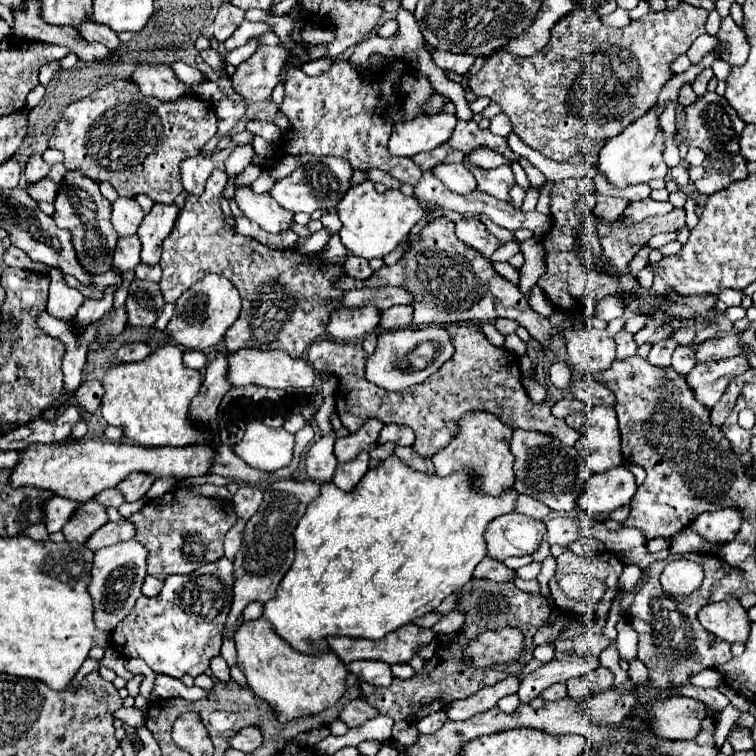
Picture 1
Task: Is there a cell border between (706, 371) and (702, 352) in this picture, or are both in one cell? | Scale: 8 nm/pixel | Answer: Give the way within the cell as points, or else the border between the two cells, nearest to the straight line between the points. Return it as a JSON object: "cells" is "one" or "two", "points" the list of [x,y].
{"cells":"two","points":[[697,363],[734,358],[736,357],[736,355],[742,355],[742,353],[745,352]]}

